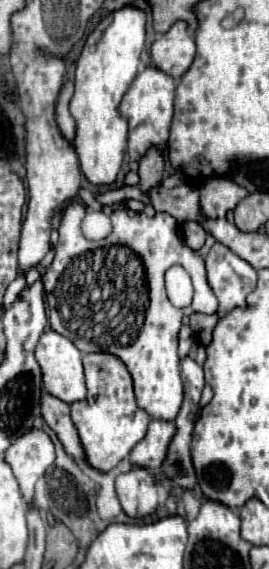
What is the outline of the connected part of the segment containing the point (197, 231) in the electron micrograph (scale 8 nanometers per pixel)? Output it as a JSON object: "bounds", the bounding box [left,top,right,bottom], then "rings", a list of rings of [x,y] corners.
{"bounds":[181,222,207,250],"rings":[[[187,222],[187,224],[183,224],[183,226],[181,226],[181,236],[183,236],[185,244],[187,244],[189,248],[193,248],[193,250],[199,250],[199,248],[205,244],[205,238],[207,238],[205,230],[203,230],[197,222]]]}

